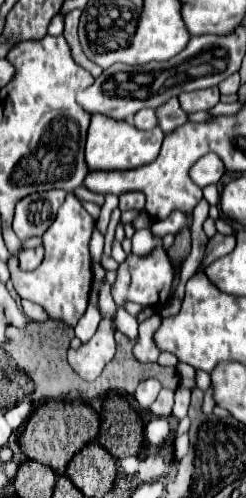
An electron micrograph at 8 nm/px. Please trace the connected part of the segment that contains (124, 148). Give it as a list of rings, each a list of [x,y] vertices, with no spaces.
[[[93,115],[91,125],[87,131],[87,143],[85,143],[85,163],[89,171],[123,171],[141,167],[145,163],[151,163],[161,149],[163,131],[159,127],[151,131],[139,131],[127,121],[115,121],[111,117]]]

